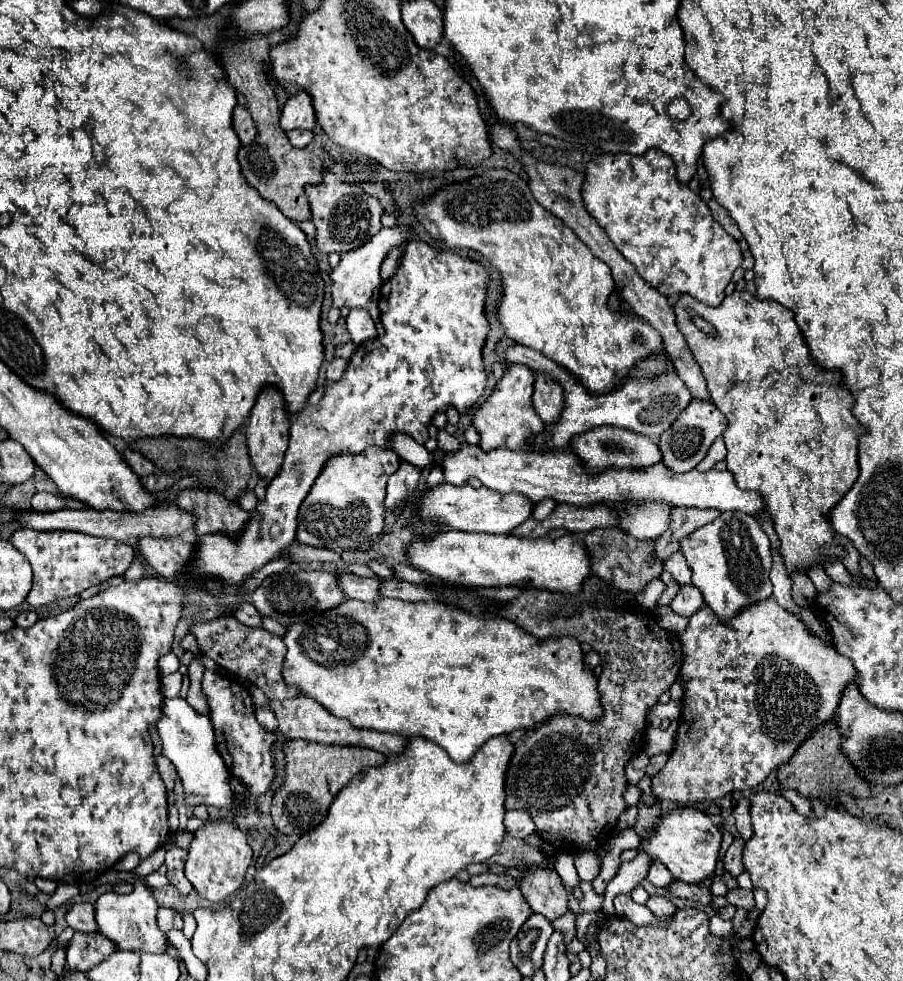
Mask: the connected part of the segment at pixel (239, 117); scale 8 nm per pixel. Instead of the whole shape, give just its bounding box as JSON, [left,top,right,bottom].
[234,106,256,144]

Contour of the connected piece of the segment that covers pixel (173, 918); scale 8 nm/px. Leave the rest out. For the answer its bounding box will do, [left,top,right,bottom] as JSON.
[158,910,182,932]

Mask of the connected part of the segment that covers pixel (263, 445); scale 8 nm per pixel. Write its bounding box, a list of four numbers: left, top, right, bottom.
[246,386,290,484]

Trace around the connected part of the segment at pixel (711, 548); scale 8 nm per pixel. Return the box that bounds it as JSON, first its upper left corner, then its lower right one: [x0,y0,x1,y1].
[680,512,772,622]

